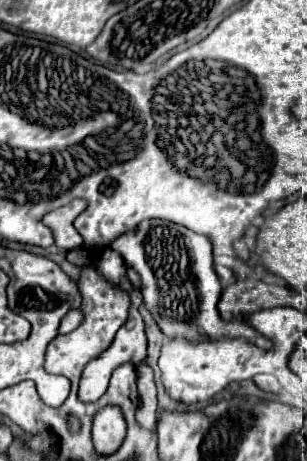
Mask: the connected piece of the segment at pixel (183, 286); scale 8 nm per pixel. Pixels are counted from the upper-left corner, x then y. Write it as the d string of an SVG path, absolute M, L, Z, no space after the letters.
M146 219L136 229L126 231L124 235L116 237L110 247L114 247L126 261L128 267L132 267L136 273L130 273L130 279L134 285L138 285L144 293L144 303L156 323L160 325L162 333L170 337L186 337L186 339L218 339L218 337L246 337L254 341L256 345L270 349L270 341L266 341L262 335L254 333L254 329L242 325L242 323L226 323L222 321L218 313L218 299L222 295L222 283L218 275L212 269L212 245L208 237L194 233L182 225L176 225L172 221L164 219Z

